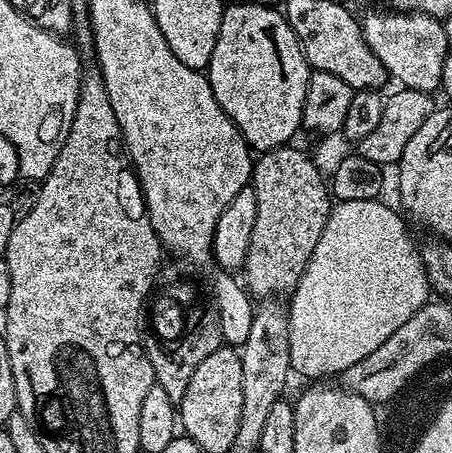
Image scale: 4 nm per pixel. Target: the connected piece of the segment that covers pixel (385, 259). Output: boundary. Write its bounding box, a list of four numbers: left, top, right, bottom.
[287,200,431,380]

